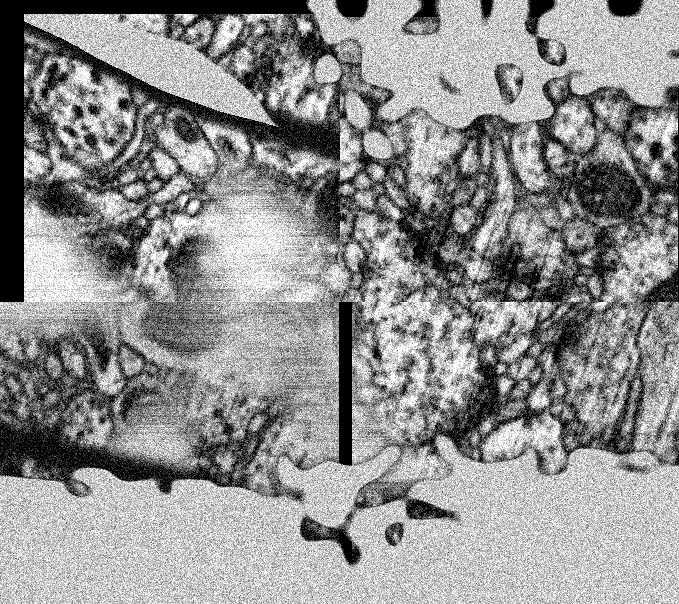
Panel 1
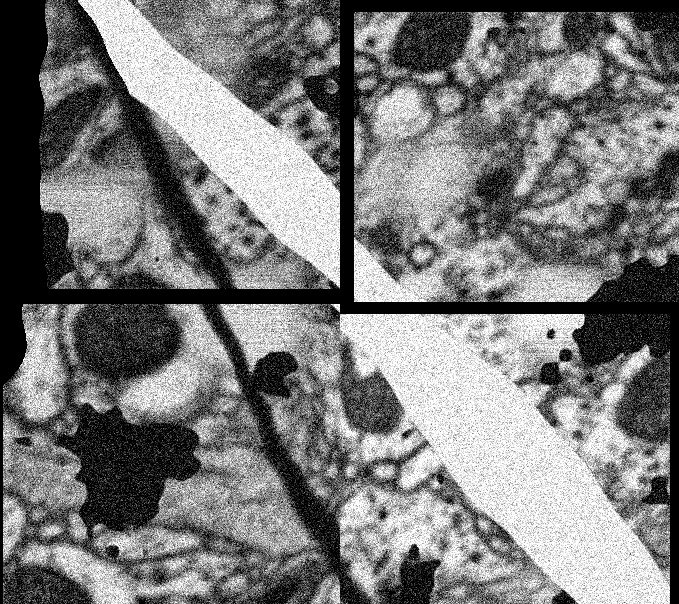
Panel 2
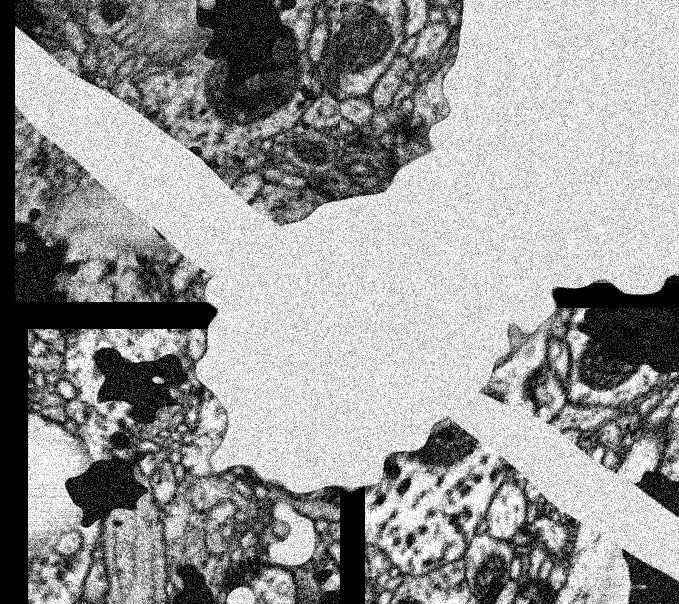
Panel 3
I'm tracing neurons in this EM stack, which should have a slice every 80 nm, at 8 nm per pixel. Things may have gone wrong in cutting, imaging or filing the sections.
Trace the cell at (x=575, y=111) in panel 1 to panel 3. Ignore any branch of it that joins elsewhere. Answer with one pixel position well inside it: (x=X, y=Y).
(x=507, y=512)

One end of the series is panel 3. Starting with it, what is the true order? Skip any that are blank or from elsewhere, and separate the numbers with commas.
3, 2, 1

